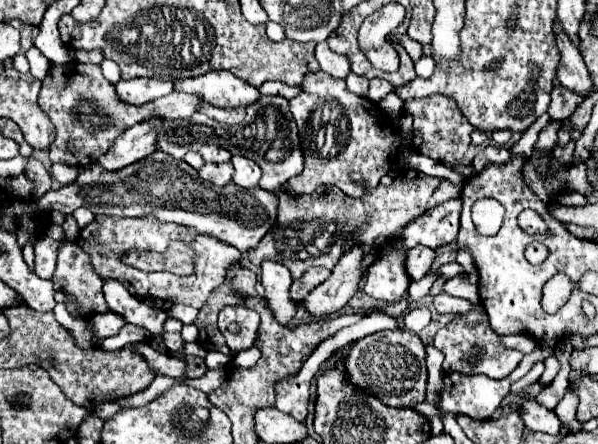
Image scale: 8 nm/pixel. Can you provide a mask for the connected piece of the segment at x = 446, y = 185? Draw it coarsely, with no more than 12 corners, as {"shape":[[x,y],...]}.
{"shape":[[442,181],[428,209],[460,195],[460,187]]}

